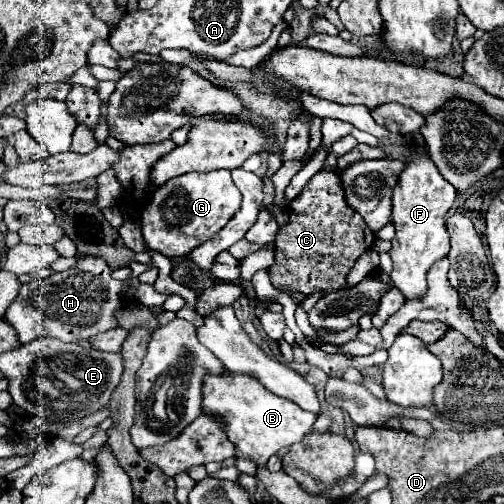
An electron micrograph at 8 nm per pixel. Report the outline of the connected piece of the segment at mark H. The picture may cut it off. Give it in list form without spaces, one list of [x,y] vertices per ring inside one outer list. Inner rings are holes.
[[[85,253],[77,255],[75,267],[69,271],[23,283],[17,299],[7,307],[3,319],[15,329],[21,343],[39,337],[55,337],[59,341],[77,343],[117,327],[115,311],[121,303],[121,291],[123,283],[111,277],[109,265],[99,255]]]

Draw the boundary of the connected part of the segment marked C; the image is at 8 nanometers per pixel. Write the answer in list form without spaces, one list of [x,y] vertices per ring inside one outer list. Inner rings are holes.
[[[335,171],[317,173],[303,191],[287,205],[289,223],[279,229],[275,239],[275,265],[269,269],[269,277],[275,287],[289,287],[293,291],[313,295],[317,291],[335,291],[345,287],[345,277],[355,261],[373,245],[373,231],[365,225],[363,217],[353,213],[349,205],[345,205],[345,197],[341,193],[341,181]]]

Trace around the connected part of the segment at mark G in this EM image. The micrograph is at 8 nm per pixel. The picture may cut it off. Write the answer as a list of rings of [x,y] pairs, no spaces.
[[[221,169],[209,173],[185,173],[167,181],[147,201],[141,213],[143,237],[149,249],[165,257],[183,257],[223,229],[225,223],[237,213],[239,205],[241,193],[231,179],[231,171]]]

